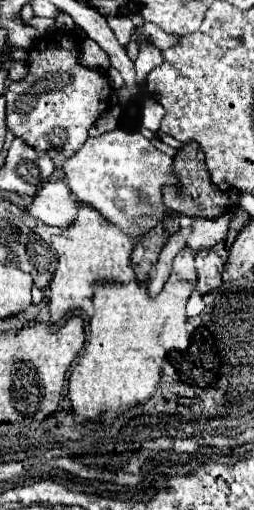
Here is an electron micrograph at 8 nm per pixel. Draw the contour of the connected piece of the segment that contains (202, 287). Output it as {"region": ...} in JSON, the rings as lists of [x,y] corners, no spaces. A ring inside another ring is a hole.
{"region":[[[205,249],[199,251],[195,257],[195,267],[197,267],[197,291],[199,293],[209,293],[217,287],[221,287],[223,279],[223,259],[217,255],[215,249]]]}

